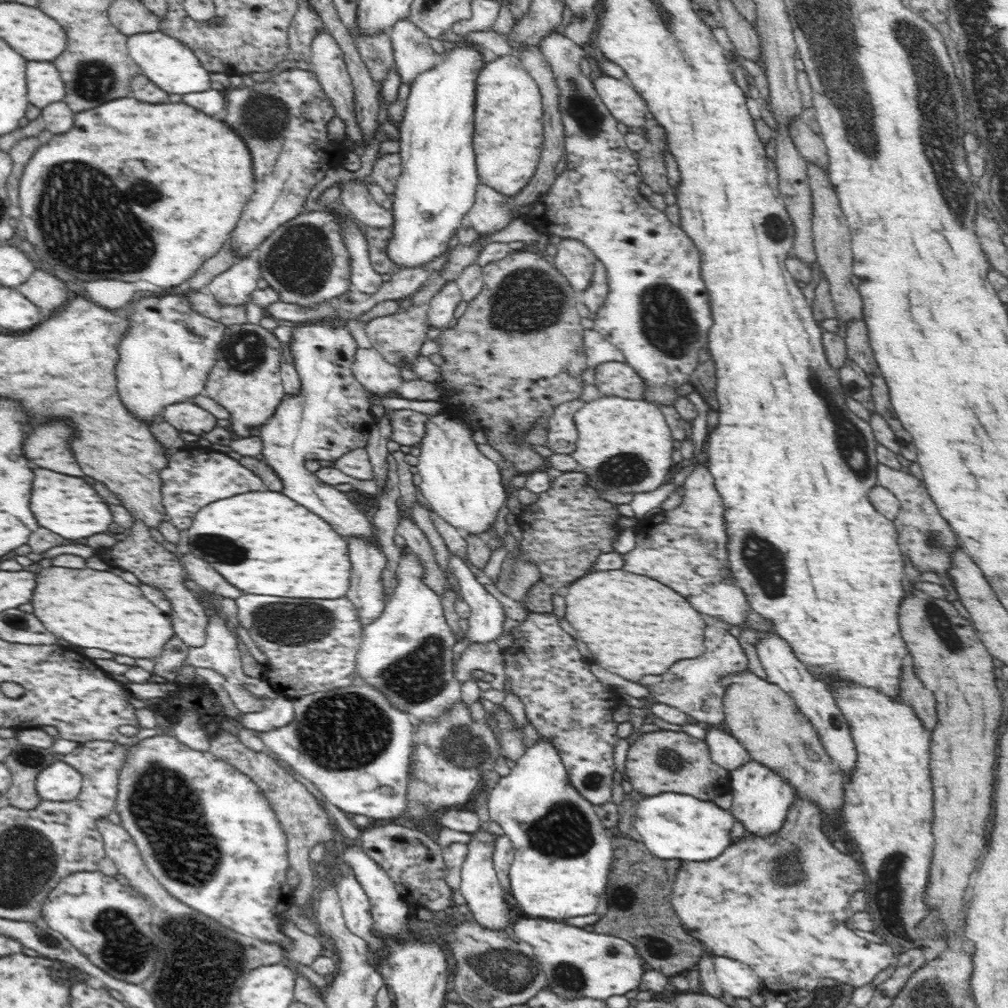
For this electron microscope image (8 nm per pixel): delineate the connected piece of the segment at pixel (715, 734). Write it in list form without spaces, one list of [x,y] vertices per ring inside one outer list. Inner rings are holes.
[[[716,726],[706,730],[706,744],[710,748],[711,759],[727,771],[734,770],[752,759],[738,739],[722,729],[716,729]]]

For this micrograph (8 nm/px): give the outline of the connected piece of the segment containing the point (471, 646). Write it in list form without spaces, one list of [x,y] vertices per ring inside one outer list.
[[[496,641],[487,643],[468,643],[455,666],[455,680],[472,678],[474,670],[483,670],[496,677],[506,678],[504,672],[503,649]]]

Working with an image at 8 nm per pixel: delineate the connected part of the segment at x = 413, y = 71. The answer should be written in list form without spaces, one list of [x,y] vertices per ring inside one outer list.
[[[409,18],[398,20],[388,28],[387,34],[393,47],[394,66],[401,82],[410,86],[416,76],[437,63],[438,55],[430,47],[430,38]]]

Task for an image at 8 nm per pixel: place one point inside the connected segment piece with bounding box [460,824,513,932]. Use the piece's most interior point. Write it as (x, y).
(480, 888)

